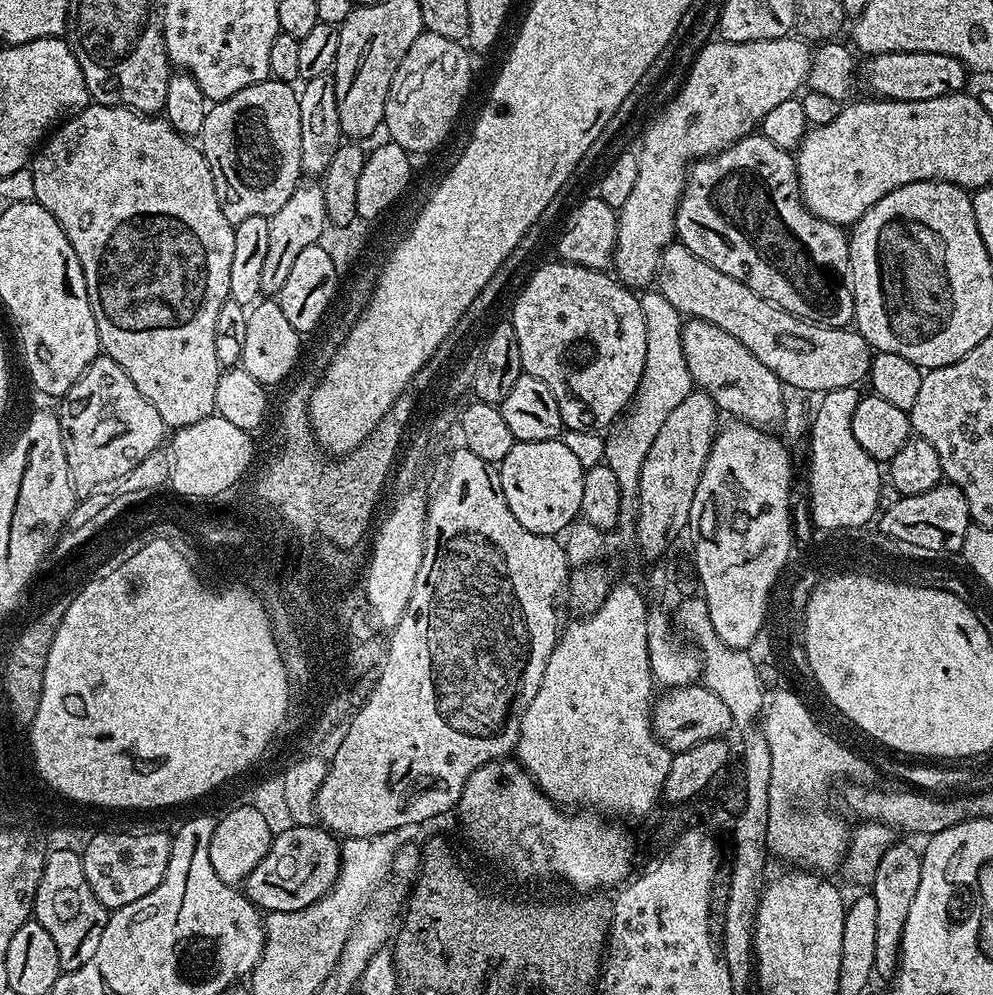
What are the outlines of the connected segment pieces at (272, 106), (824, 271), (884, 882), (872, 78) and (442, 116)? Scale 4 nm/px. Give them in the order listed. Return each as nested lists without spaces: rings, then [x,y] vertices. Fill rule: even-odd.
[[[269,78],[254,86],[246,86],[246,90],[238,90],[238,94],[217,100],[208,108],[198,137],[198,147],[210,166],[214,190],[218,194],[218,206],[222,206],[222,214],[226,214],[230,223],[235,226],[255,216],[271,218],[278,210],[282,210],[282,205],[290,199],[290,194],[294,194],[302,180],[301,140],[300,98],[297,89],[287,80]]]
[[[762,134],[744,136],[736,144],[730,145],[720,152],[716,152],[704,159],[697,159],[687,172],[684,192],[676,212],[676,231],[679,243],[686,245],[702,262],[710,262],[714,270],[722,270],[722,274],[730,274],[730,278],[741,280],[748,284],[754,293],[766,298],[771,304],[777,304],[782,310],[800,316],[804,320],[811,320],[814,324],[821,324],[827,328],[846,328],[856,319],[854,306],[854,282],[852,281],[852,267],[850,266],[849,233],[839,224],[831,224],[818,218],[804,205],[804,198],[800,195],[800,175],[796,172],[796,158],[789,149],[774,146]]]
[[[894,842],[882,854],[882,862],[878,862],[878,870],[870,885],[870,894],[878,902],[878,931],[874,933],[876,967],[883,970],[895,970],[900,966],[900,943],[906,926],[906,918],[910,915],[910,905],[914,902],[914,894],[918,894],[918,882],[922,882],[921,853],[916,852],[908,844]]]
[[[878,52],[867,57],[862,64],[862,84],[869,88],[871,95],[885,100],[929,100],[942,98],[955,92],[965,91],[969,69],[964,67],[958,58],[950,58],[946,54],[926,54],[925,52]]]
[[[427,30],[414,38],[414,46],[406,50],[406,58],[402,58],[402,66],[398,66],[394,82],[390,82],[392,95],[386,98],[384,107],[383,127],[392,135],[391,143],[402,146],[410,154],[432,154],[445,143],[443,140],[472,84],[472,60],[467,51],[461,41],[442,38],[442,34]]]

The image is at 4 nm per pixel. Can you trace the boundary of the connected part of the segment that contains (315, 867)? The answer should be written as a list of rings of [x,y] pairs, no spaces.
[[[293,823],[291,827],[273,835],[266,858],[250,870],[242,885],[248,901],[265,913],[297,912],[318,902],[336,885],[340,873],[341,845],[333,833],[315,823]]]

